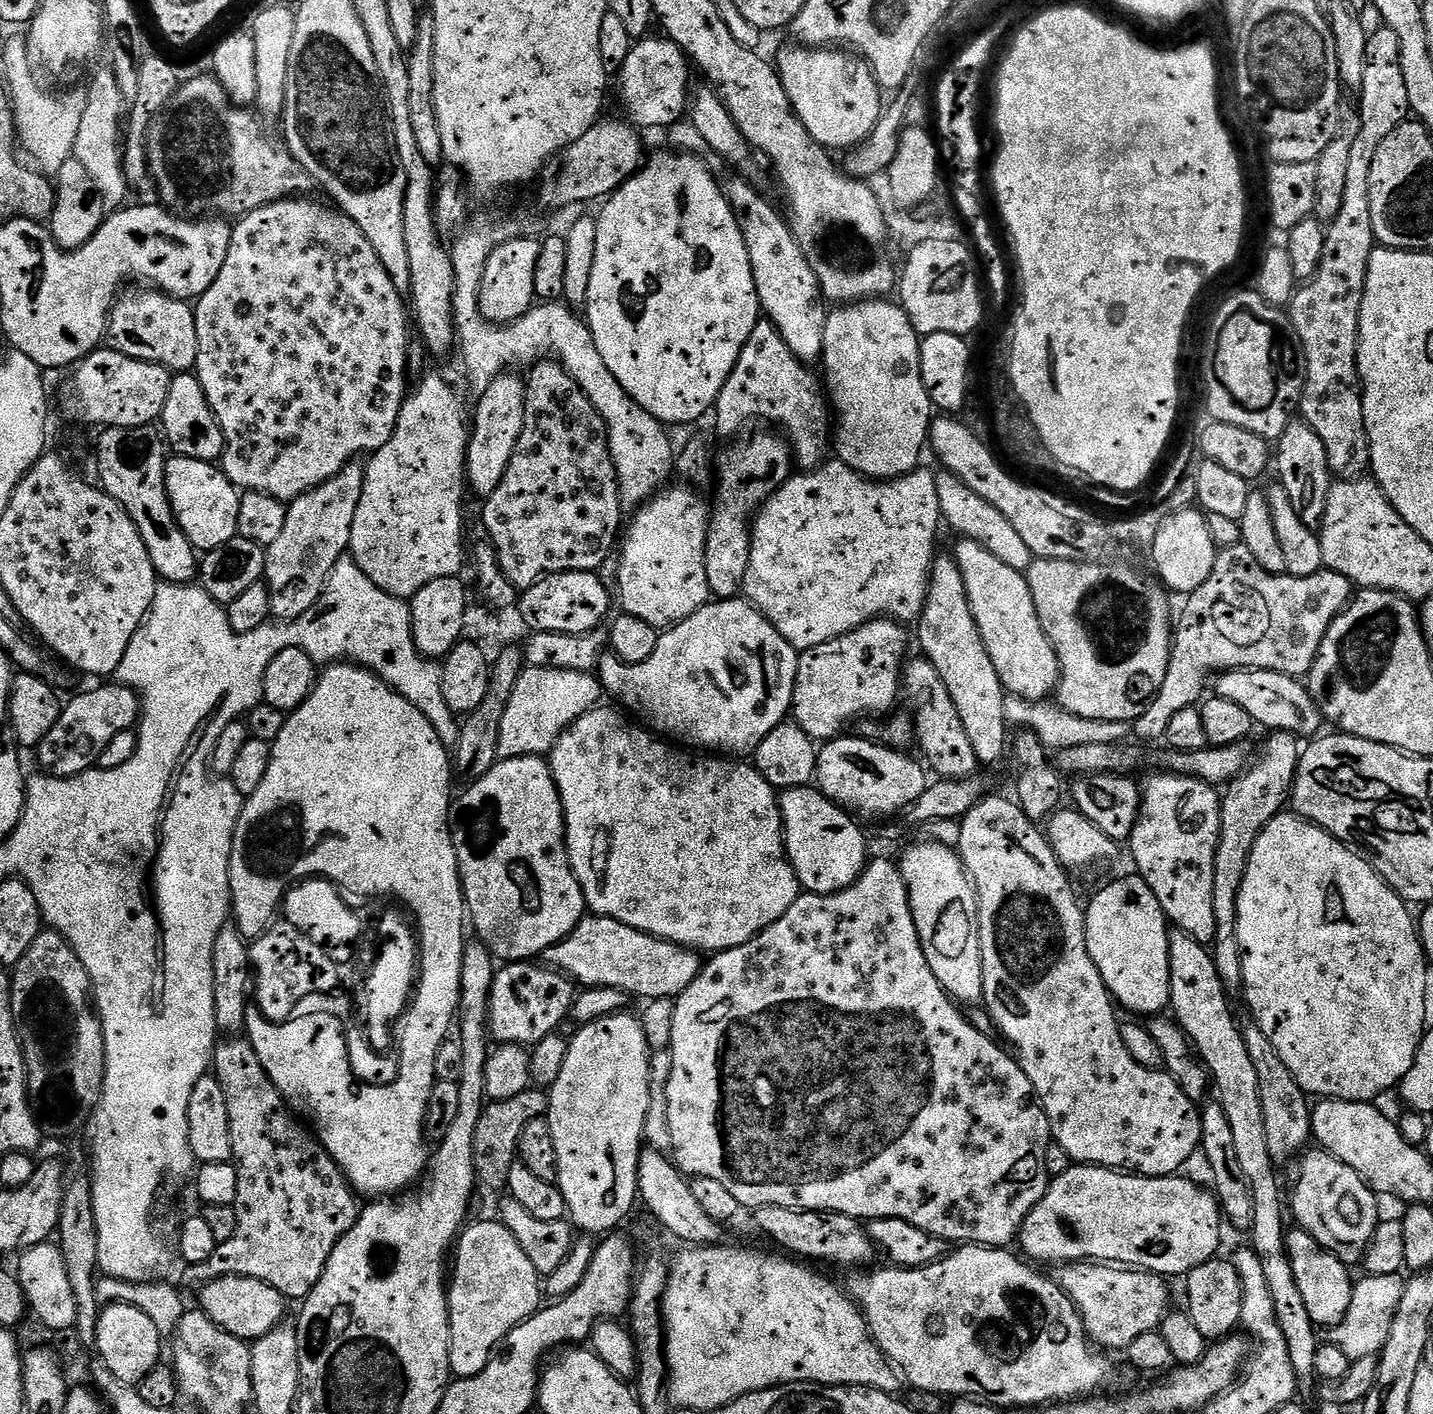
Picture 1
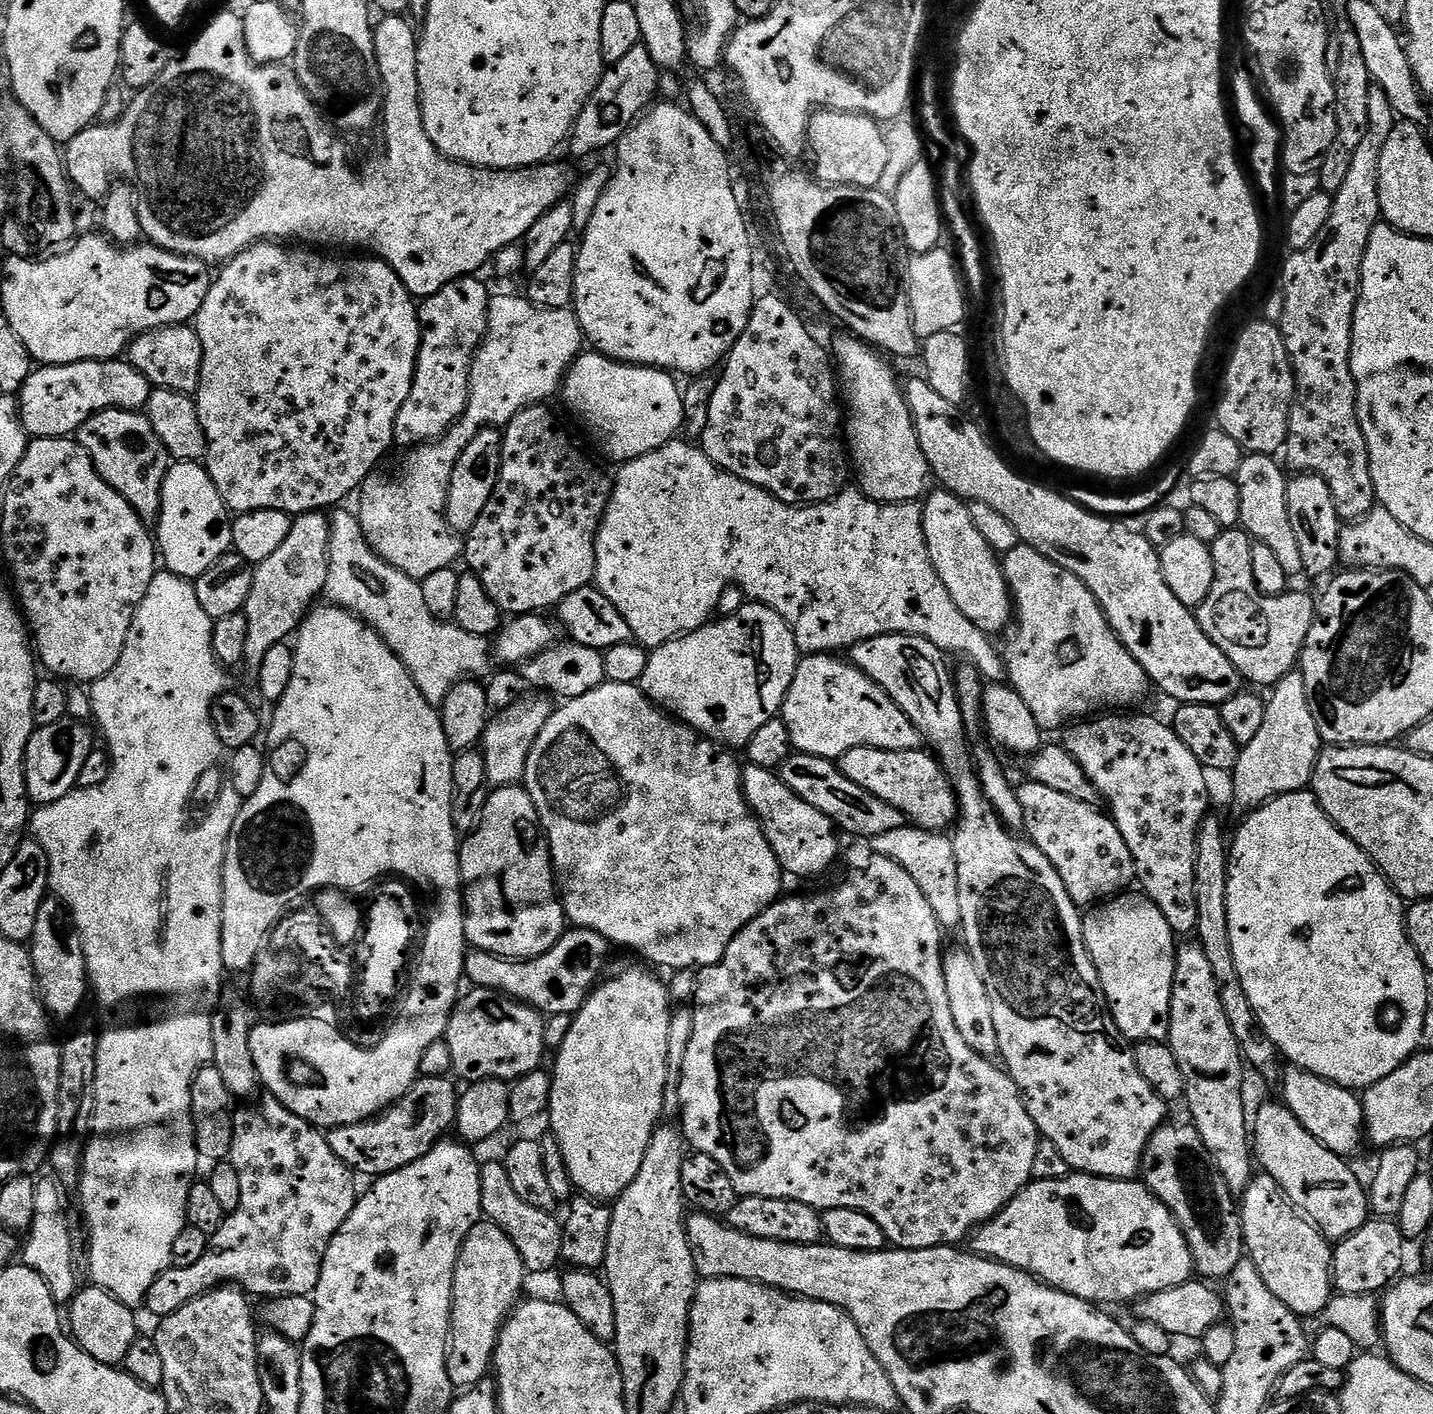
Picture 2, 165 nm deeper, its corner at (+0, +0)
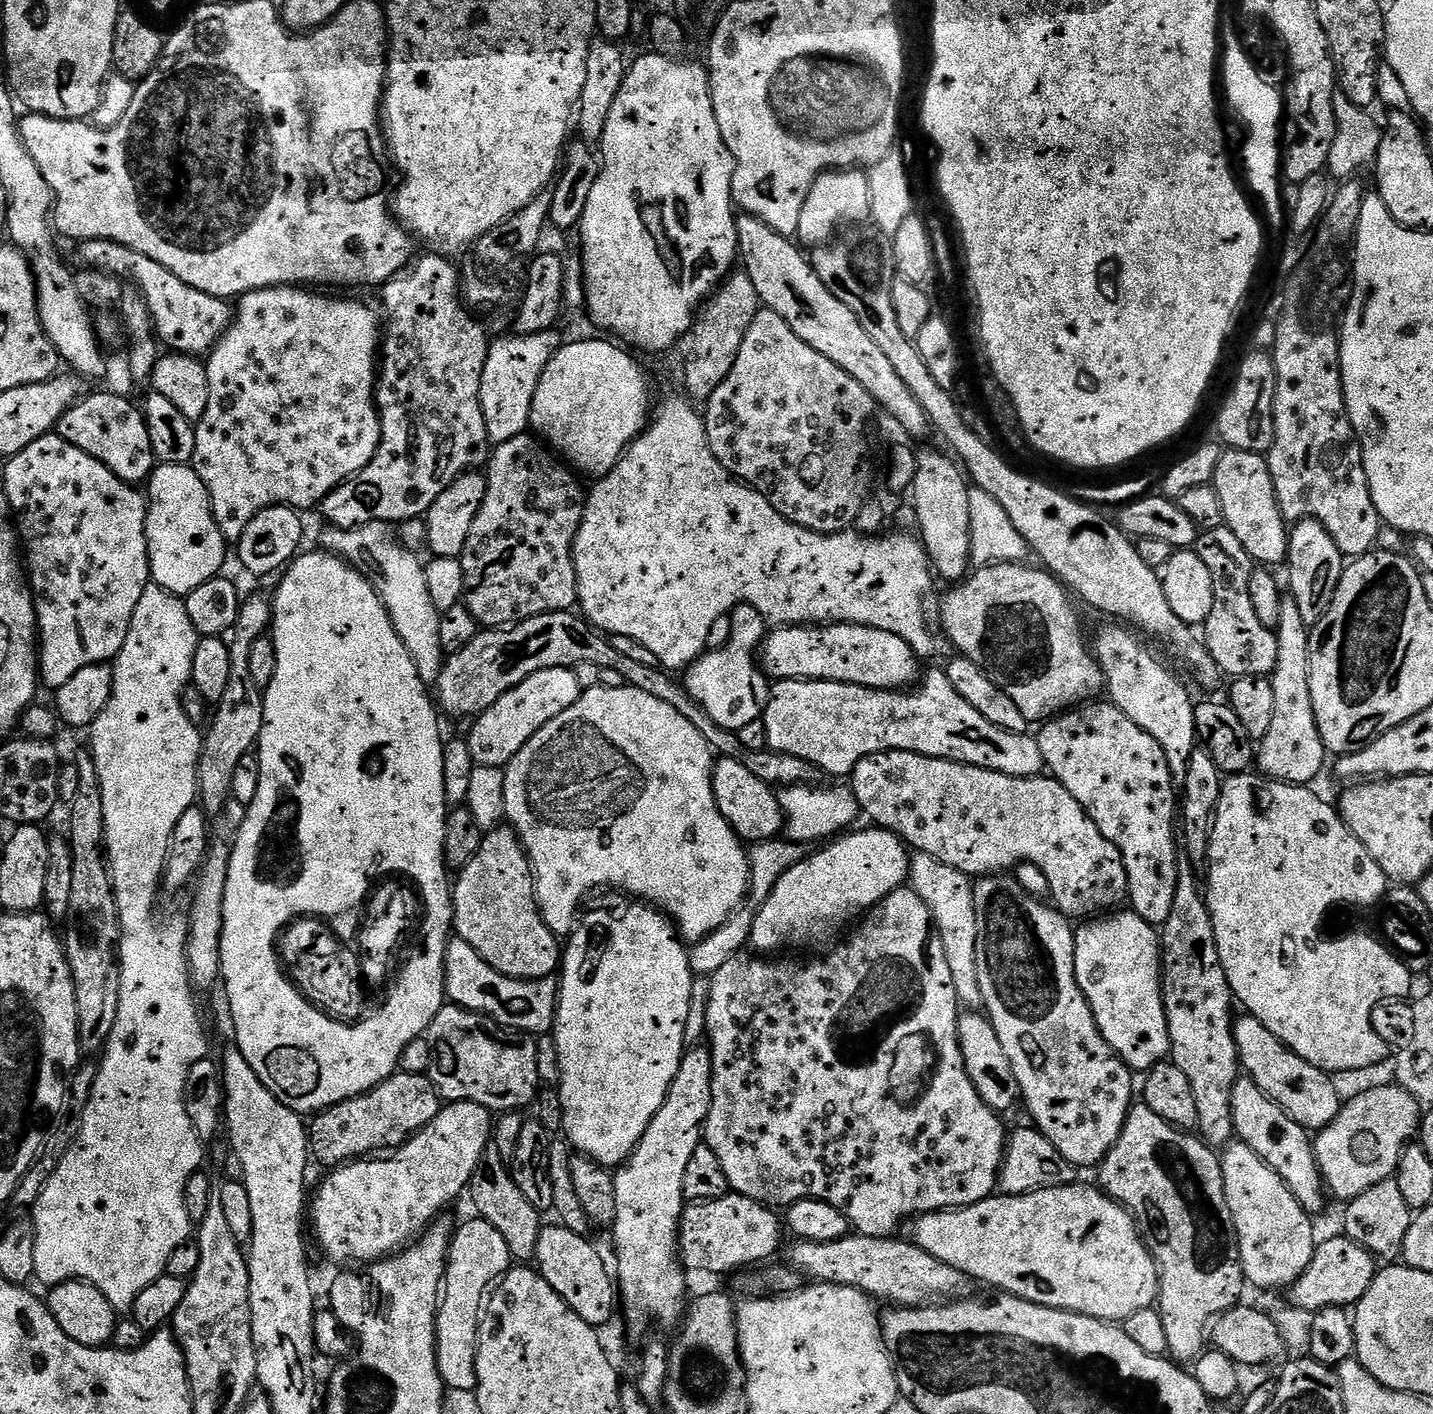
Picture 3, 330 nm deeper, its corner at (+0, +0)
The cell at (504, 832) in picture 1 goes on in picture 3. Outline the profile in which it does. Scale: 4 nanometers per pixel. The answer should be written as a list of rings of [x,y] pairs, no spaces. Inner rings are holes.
[[[501,826],[491,829],[485,835],[482,846],[478,846],[478,854],[474,854],[474,858],[470,858],[470,862],[464,868],[459,869],[457,878],[454,880],[452,890],[452,919],[454,921],[454,932],[459,939],[470,942],[470,946],[474,946],[474,950],[478,950],[478,954],[490,966],[494,966],[494,970],[498,970],[502,974],[506,974],[515,980],[541,980],[543,976],[552,976],[559,969],[562,963],[562,944],[561,941],[550,930],[550,926],[546,926],[546,922],[542,918],[540,908],[536,904],[536,881],[532,879],[532,863],[528,860],[528,855],[524,853],[524,848],[520,844],[520,838],[512,831],[511,827]]]

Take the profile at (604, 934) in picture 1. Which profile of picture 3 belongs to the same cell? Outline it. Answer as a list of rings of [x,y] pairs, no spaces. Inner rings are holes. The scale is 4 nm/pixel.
[[[459,938],[449,939],[446,946],[444,991],[451,1003],[497,1020],[503,1028],[515,1028],[517,1032],[527,1032],[539,1038],[556,1027],[556,1001],[560,985],[552,976],[543,976],[541,980],[510,978],[485,962],[470,942]]]

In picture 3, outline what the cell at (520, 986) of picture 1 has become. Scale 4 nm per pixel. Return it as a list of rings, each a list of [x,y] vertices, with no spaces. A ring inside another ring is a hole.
[[[448,1002],[442,1010],[438,1010],[426,1035],[430,1042],[430,1066],[426,1074],[432,1079],[433,1086],[439,1090],[441,1101],[465,1100],[487,1108],[493,1114],[503,1114],[524,1110],[535,1098],[536,1091],[542,1088],[538,1074],[536,1040],[527,1032],[503,1028],[497,1020]]]

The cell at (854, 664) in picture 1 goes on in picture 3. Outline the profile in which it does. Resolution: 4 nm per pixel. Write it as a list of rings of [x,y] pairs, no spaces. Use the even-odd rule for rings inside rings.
[[[943,667],[932,668],[929,672],[927,669],[918,686],[911,690],[864,688],[860,684],[839,684],[829,680],[778,680],[771,685],[762,719],[771,751],[794,754],[794,758],[802,758],[821,773],[828,775],[829,772],[832,776],[851,777],[854,766],[858,766],[862,758],[879,752],[913,752],[1018,778],[1041,775],[1046,768],[1044,752],[1035,735],[1011,732],[978,714],[978,710],[958,694]]]

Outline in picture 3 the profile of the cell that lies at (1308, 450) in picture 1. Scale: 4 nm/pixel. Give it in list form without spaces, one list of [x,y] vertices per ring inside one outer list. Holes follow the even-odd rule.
[[[1298,520],[1291,525],[1288,534],[1288,568],[1287,591],[1298,602],[1298,610],[1302,614],[1302,622],[1309,626],[1322,622],[1326,610],[1330,610],[1330,602],[1334,602],[1334,594],[1338,590],[1338,582],[1346,567],[1346,557],[1338,550],[1334,538],[1317,520]]]

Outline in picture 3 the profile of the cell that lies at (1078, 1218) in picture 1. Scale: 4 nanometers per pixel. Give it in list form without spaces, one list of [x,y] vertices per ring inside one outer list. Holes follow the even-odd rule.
[[[1083,1182],[1063,1184],[1057,1188],[1039,1188],[1021,1196],[993,1194],[987,1196],[982,1202],[971,1204],[965,1208],[945,1208],[942,1212],[928,1212],[924,1216],[917,1216],[911,1221],[910,1227],[912,1227],[912,1233],[910,1233],[912,1243],[918,1245],[922,1250],[926,1250],[926,1254],[934,1254],[934,1258],[938,1258],[938,1262],[946,1262],[946,1266],[954,1266],[954,1270],[958,1270],[968,1277],[969,1281],[981,1280],[982,1283],[989,1284],[992,1290],[1009,1292],[1012,1296],[1042,1306],[1070,1310],[1109,1322],[1123,1322],[1130,1318],[1130,1314],[1138,1314],[1138,1310],[1153,1307],[1160,1294],[1160,1270],[1156,1266],[1155,1258],[1152,1257],[1152,1251],[1148,1249],[1145,1237],[1143,1235],[1140,1237],[1141,1229],[1132,1213],[1123,1208],[1117,1200],[1110,1199],[1099,1187],[1091,1188],[1090,1185],[1083,1184]]]

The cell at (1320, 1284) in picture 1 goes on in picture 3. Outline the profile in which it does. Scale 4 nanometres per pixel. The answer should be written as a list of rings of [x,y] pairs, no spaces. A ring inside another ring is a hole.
[[[1233,1142],[1227,1145],[1220,1165],[1222,1166],[1222,1182],[1226,1186],[1226,1206],[1230,1206],[1230,1214],[1236,1218],[1236,1237],[1240,1247],[1240,1261],[1244,1271],[1244,1279],[1256,1288],[1291,1289],[1292,1283],[1302,1274],[1316,1253],[1318,1235],[1312,1229],[1313,1217],[1294,1198],[1294,1194],[1286,1186],[1284,1179],[1253,1150],[1249,1144]]]

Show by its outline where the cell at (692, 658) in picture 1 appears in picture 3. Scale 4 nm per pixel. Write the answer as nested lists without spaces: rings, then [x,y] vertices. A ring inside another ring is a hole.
[[[749,604],[738,605],[730,615],[732,629],[728,645],[713,652],[705,651],[697,663],[688,665],[682,683],[688,693],[704,707],[706,714],[718,722],[718,726],[738,734],[742,726],[763,717],[764,707],[768,705],[770,680],[758,663],[758,649],[763,645],[766,635],[764,616]]]

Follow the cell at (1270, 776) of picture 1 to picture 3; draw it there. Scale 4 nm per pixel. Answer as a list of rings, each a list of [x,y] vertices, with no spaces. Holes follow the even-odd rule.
[[[1291,594],[1284,596],[1282,615],[1278,617],[1275,628],[1278,642],[1278,662],[1270,677],[1274,686],[1274,719],[1270,722],[1270,730],[1266,730],[1263,740],[1258,744],[1258,768],[1269,780],[1279,780],[1282,784],[1311,785],[1312,779],[1324,768],[1326,749],[1322,742],[1322,734],[1318,734],[1318,722],[1314,718],[1314,702],[1310,698],[1310,626],[1302,622],[1302,614],[1298,610],[1298,602],[1294,602]]]

